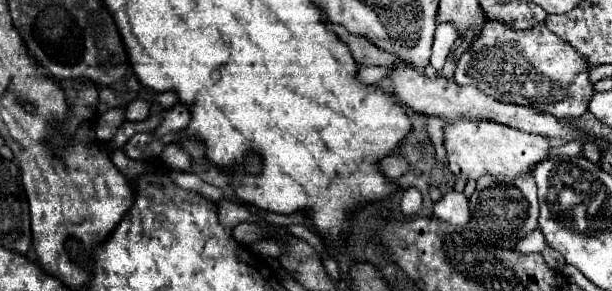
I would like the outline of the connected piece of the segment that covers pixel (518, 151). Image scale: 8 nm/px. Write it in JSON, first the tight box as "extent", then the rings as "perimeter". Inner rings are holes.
{"extent":[445,119,551,179],"perimeter":[[[459,119],[447,123],[445,127],[445,149],[449,159],[449,169],[455,175],[465,179],[479,179],[483,175],[505,175],[505,177],[521,177],[535,169],[537,163],[547,159],[551,149],[551,141],[541,135],[519,133],[517,129],[493,123],[493,121],[469,121]]]}

